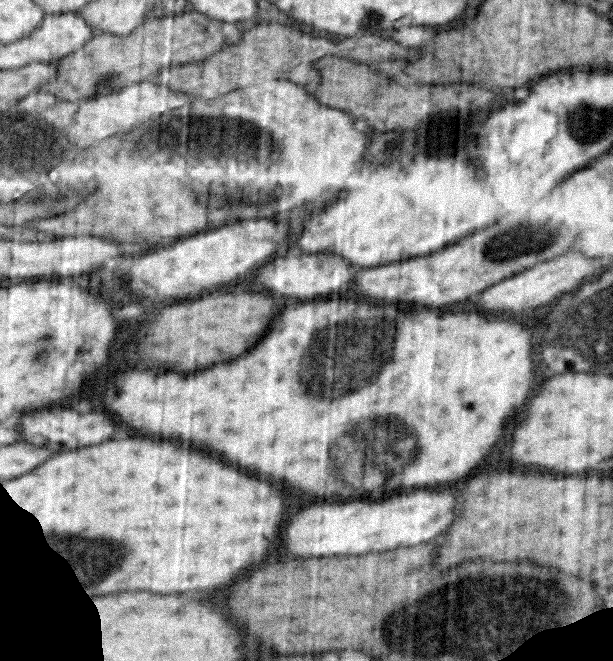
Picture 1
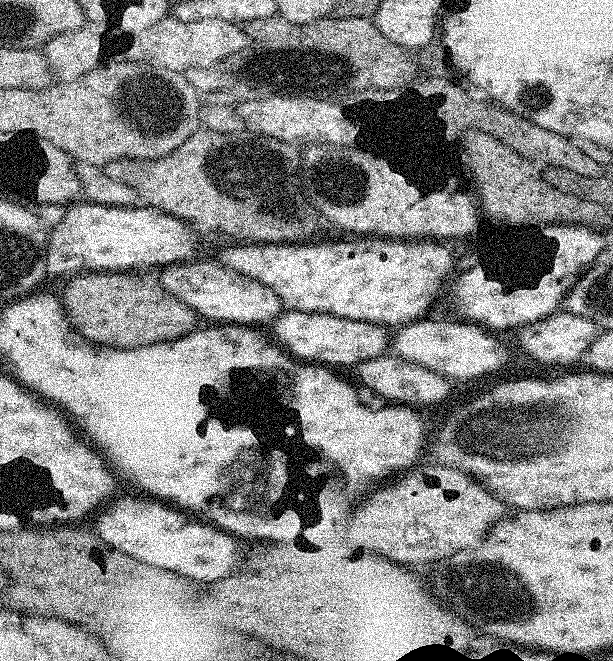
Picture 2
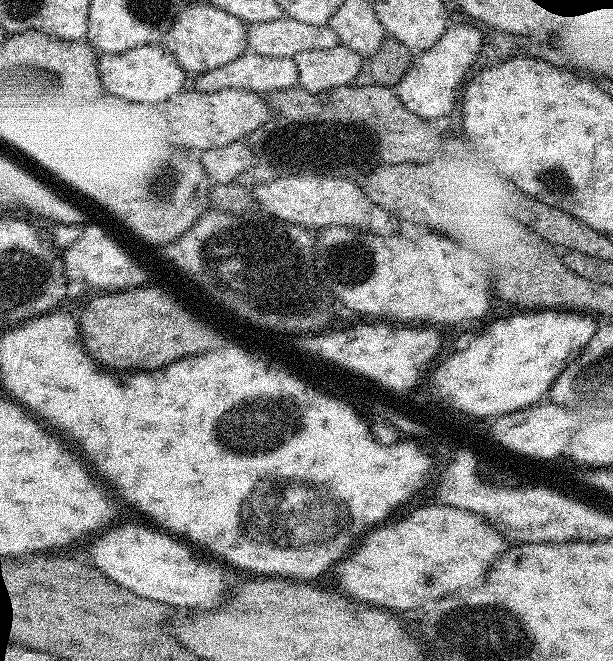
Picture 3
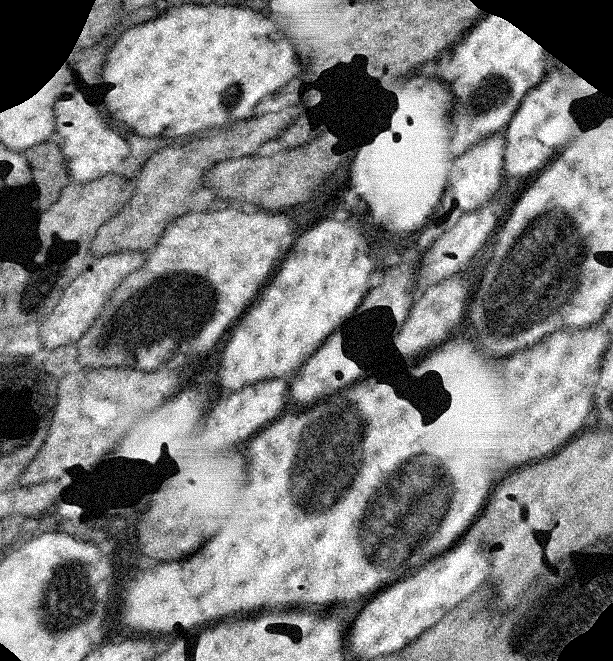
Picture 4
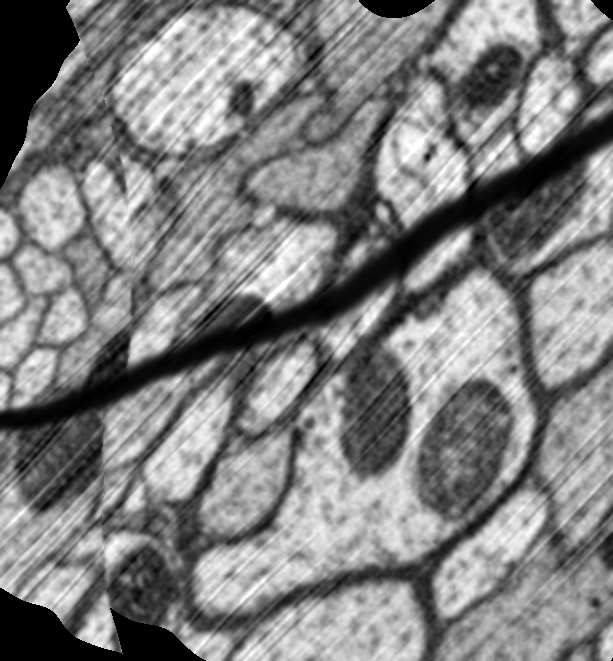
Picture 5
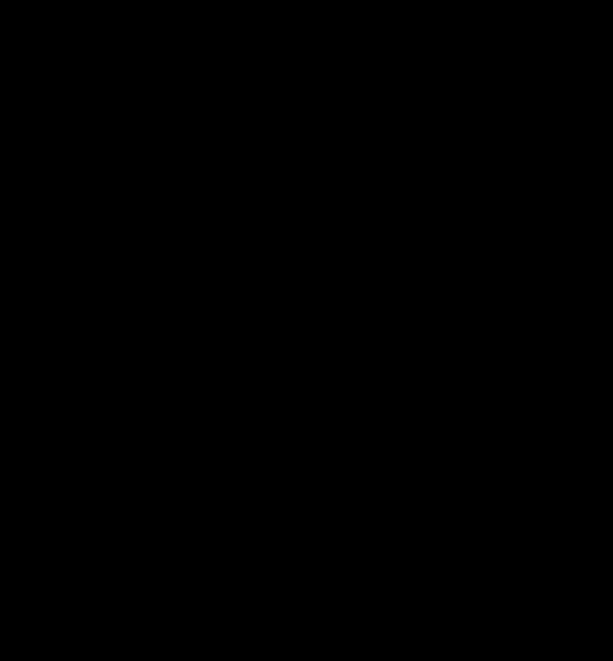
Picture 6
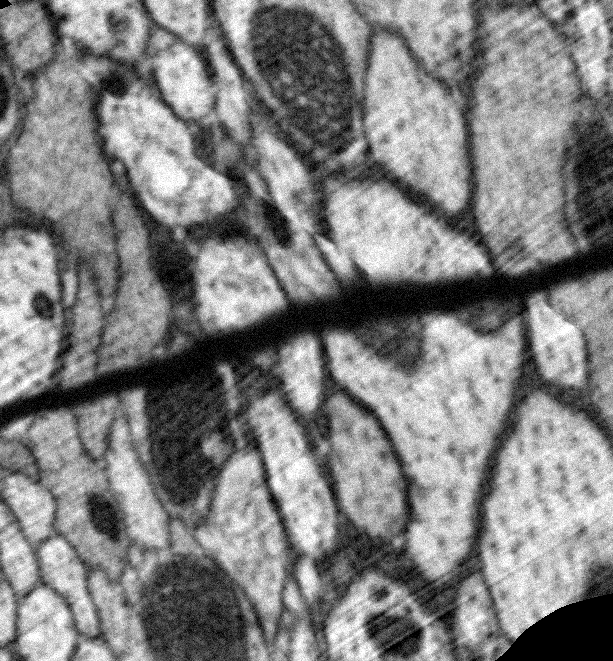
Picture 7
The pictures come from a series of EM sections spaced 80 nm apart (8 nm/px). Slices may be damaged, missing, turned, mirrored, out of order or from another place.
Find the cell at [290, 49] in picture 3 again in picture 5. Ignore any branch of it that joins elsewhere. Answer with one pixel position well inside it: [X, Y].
[12, 340]

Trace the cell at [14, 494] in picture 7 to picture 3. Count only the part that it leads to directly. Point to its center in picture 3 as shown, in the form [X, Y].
[336, 67]

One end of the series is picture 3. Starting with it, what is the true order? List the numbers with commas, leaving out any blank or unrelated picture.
3, 2, 5, 4, 7, 1

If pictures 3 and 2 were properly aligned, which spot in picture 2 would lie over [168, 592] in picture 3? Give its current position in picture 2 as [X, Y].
[154, 559]

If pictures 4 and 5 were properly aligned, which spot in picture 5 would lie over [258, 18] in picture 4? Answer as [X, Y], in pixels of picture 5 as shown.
[249, 17]

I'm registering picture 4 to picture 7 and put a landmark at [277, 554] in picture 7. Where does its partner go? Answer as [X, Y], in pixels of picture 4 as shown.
[89, 454]

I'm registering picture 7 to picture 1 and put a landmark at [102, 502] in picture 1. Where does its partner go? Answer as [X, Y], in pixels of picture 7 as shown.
[542, 562]

